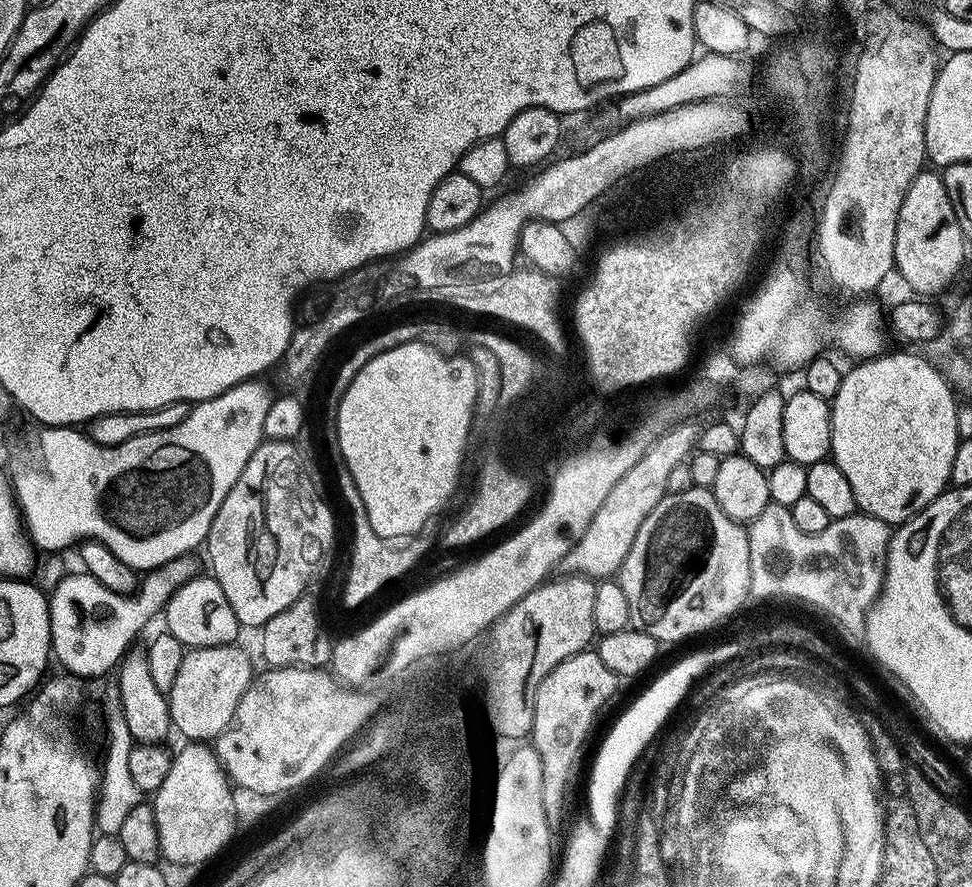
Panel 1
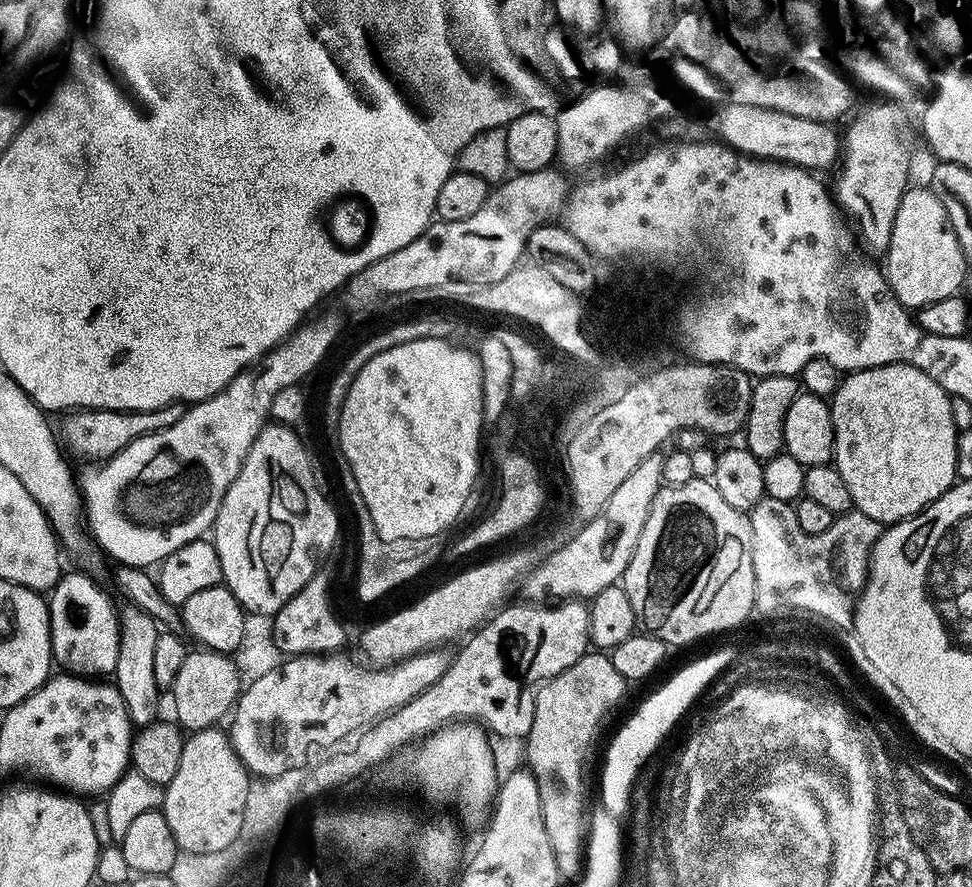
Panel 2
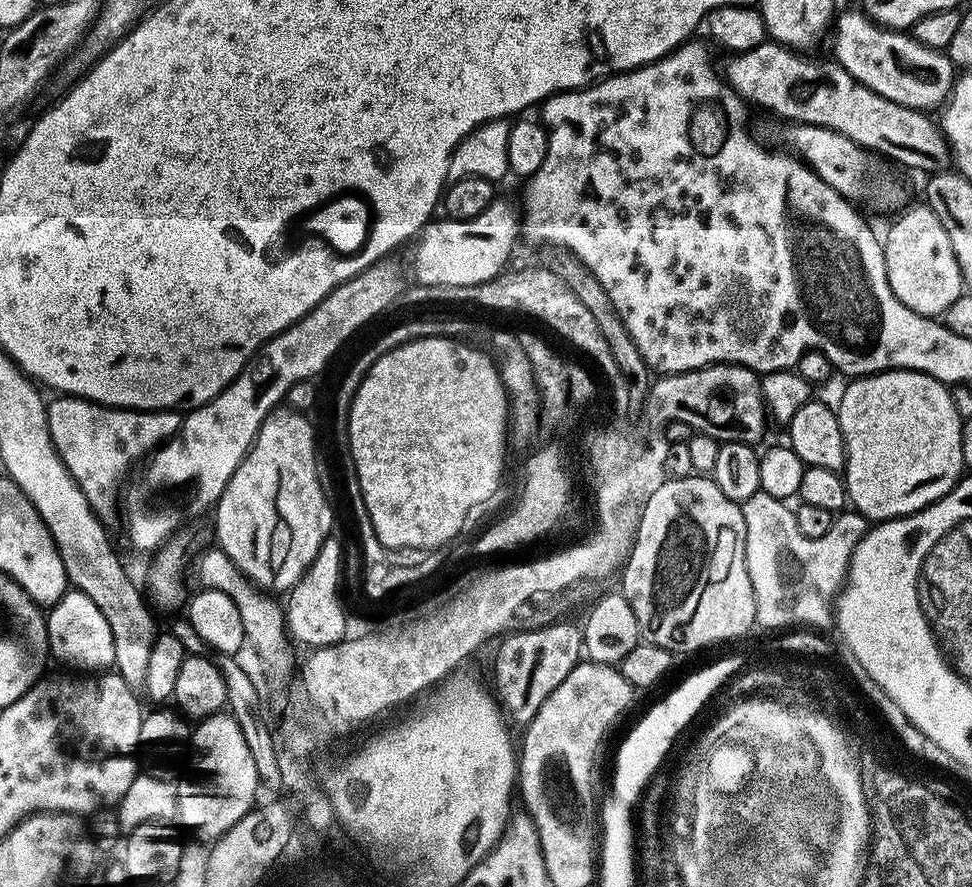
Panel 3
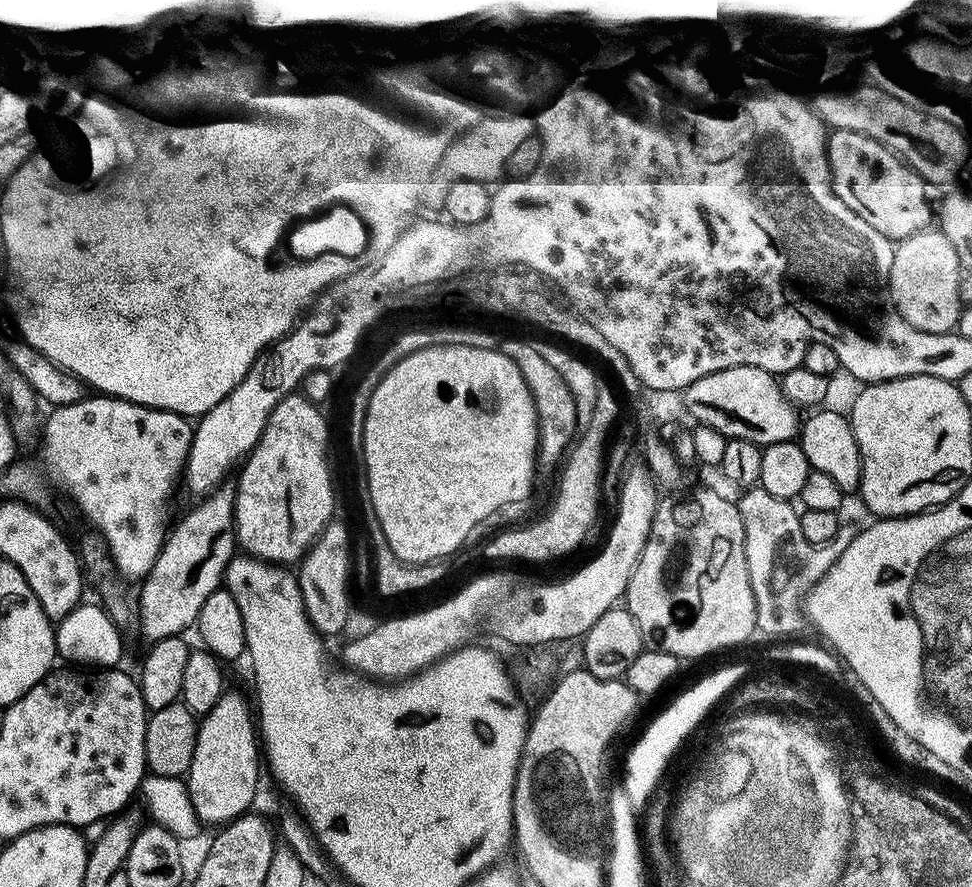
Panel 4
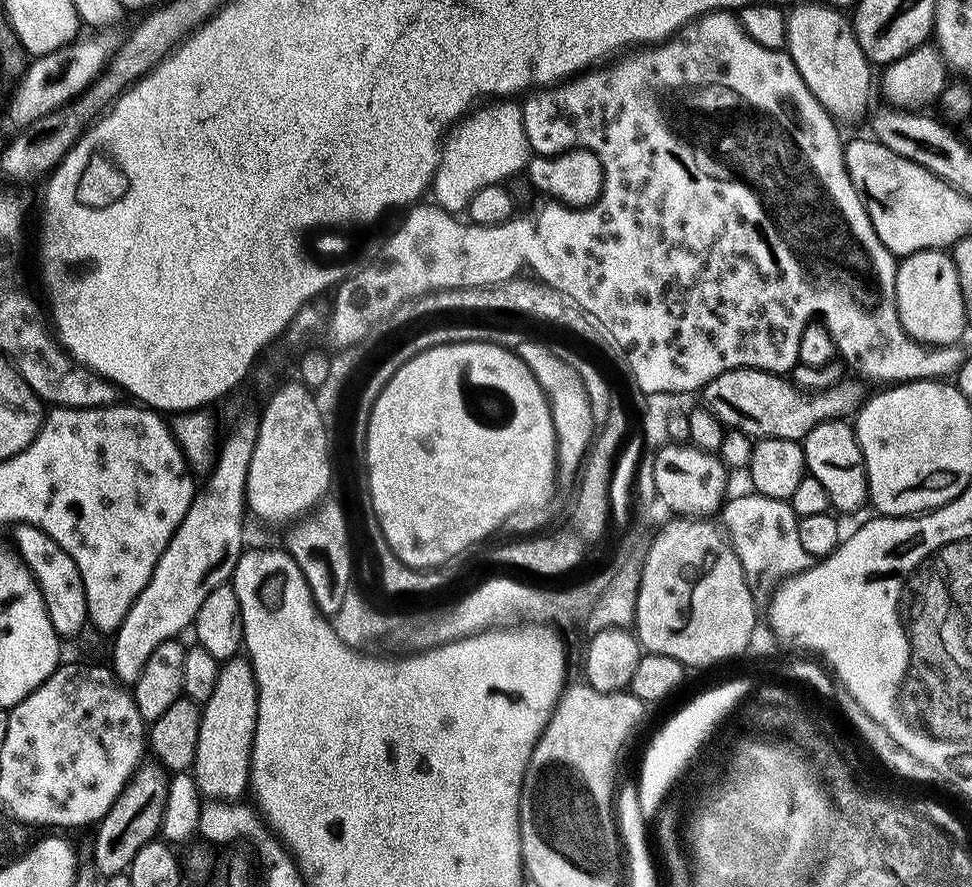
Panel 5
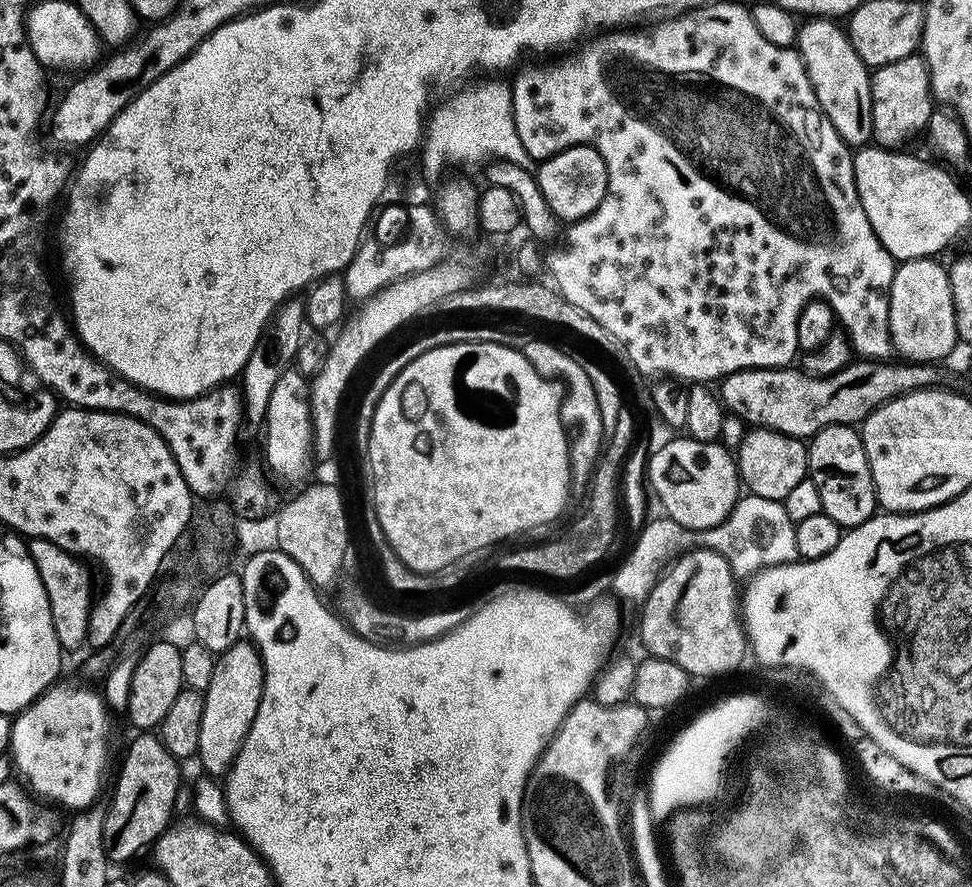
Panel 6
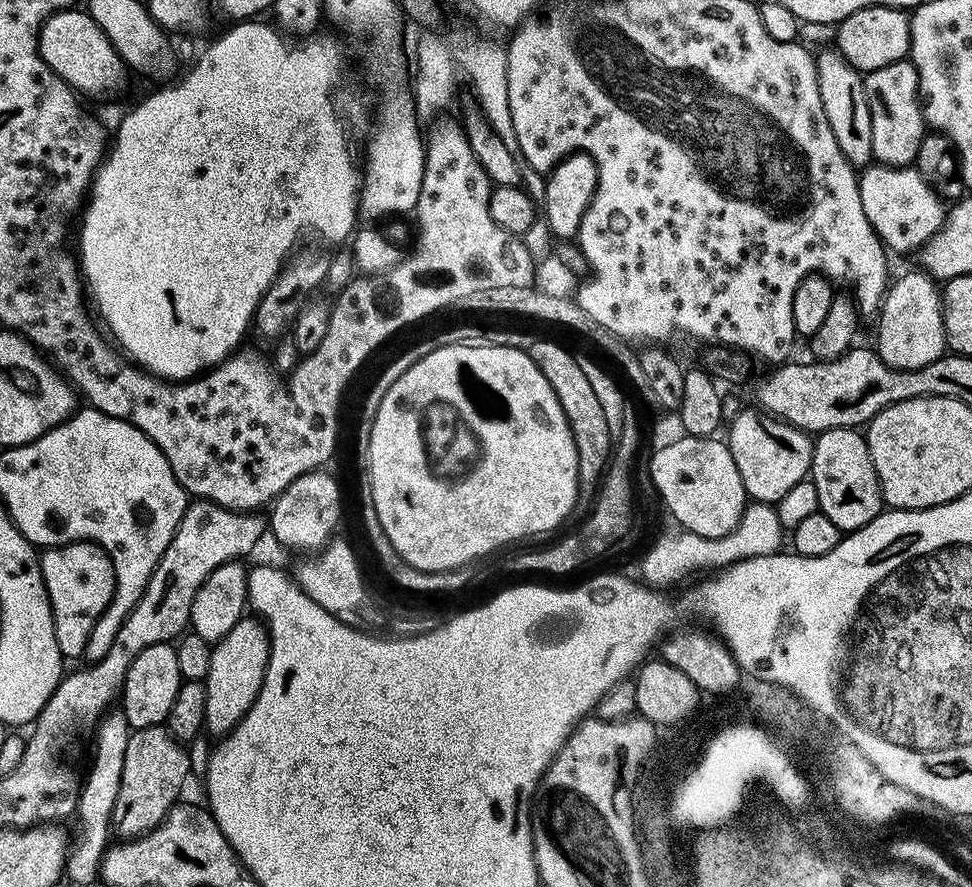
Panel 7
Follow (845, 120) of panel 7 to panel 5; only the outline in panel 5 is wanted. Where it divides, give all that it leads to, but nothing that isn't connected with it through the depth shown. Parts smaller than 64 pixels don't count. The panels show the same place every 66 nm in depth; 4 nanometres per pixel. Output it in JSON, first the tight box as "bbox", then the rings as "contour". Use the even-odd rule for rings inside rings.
{"bbox":[786,4,874,122],"contour":[[[796,4],[787,9],[786,15],[786,51],[810,94],[837,122],[860,120],[864,115],[865,119],[870,112],[868,95],[872,88],[874,92],[874,68],[862,46],[858,46],[853,21],[828,4]]]}

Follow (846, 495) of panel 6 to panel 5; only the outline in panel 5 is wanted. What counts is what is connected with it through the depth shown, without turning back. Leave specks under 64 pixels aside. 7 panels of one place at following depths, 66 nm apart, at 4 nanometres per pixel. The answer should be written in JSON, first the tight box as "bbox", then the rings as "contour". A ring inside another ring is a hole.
{"bbox":[802,419,869,513],"contour":[[[847,419],[827,420],[814,426],[814,430],[810,430],[810,434],[804,436],[802,447],[807,475],[822,482],[826,494],[830,494],[832,508],[837,513],[856,512],[863,504],[869,503],[864,455],[858,446],[856,429]]]}

